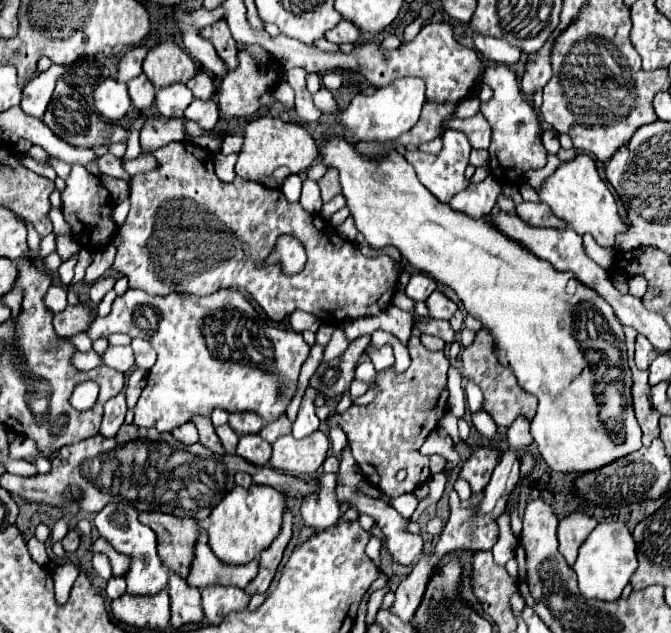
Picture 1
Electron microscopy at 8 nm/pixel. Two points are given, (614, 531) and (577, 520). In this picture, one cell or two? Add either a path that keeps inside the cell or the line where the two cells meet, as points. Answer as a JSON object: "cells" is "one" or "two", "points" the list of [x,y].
{"cells":"two","points":[[572,567],[578,558],[578,549],[582,541],[588,537],[599,523]]}

